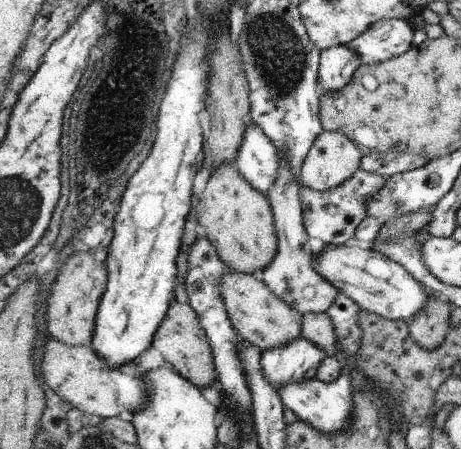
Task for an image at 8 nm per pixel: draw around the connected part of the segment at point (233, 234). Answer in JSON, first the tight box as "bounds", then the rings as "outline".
{"bounds":[197,162,278,274],"outline":[[[222,162],[209,173],[200,204],[204,206],[197,222],[206,228],[207,238],[217,248],[227,270],[254,274],[274,261],[278,251],[277,229],[268,196],[254,190],[232,162]]]}

